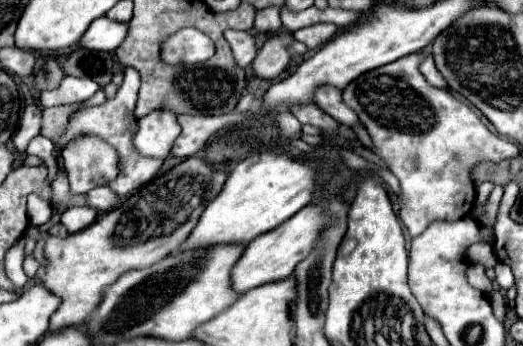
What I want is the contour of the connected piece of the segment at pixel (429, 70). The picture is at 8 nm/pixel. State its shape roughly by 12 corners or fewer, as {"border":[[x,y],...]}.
{"border":[[426,54],[420,72],[436,88],[448,88],[444,76],[434,66],[432,54]]}

